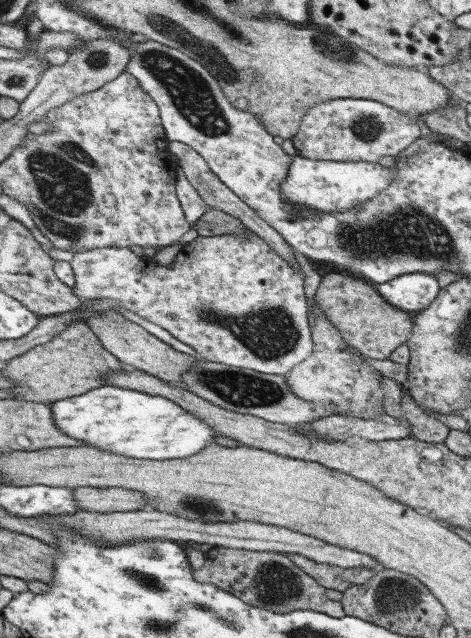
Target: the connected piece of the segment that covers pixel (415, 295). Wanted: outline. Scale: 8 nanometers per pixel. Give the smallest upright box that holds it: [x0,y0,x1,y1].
[372,273,438,313]

